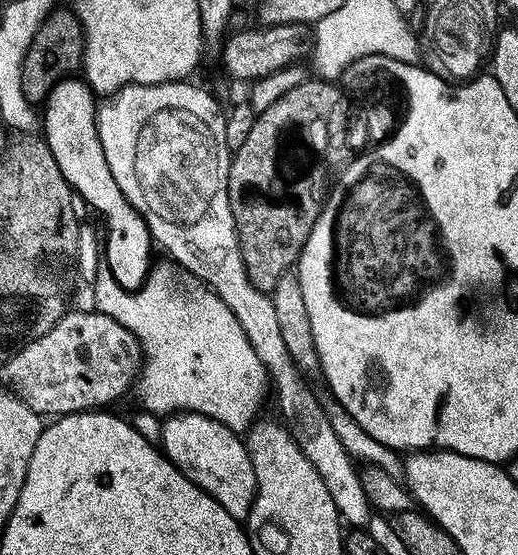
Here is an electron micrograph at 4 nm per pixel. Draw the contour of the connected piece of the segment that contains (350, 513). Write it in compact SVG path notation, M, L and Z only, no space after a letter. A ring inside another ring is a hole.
M169 80L165 84L126 84L110 98L98 105L95 121L101 138L101 148L105 150L105 160L109 162L109 170L113 178L117 178L117 186L121 186L121 194L141 214L151 232L152 241L168 252L170 259L184 273L195 276L206 284L212 292L216 292L233 310L237 322L245 330L253 350L257 350L257 358L265 366L270 383L273 385L273 400L279 403L282 423L297 442L297 446L313 462L317 474L328 487L340 519L353 528L363 528L370 523L370 500L361 486L358 467L351 462L351 456L343 445L341 437L335 433L336 425L327 417L323 402L319 402L307 384L299 367L289 358L289 350L285 350L285 342L281 338L281 326L277 326L277 310L273 310L270 295L257 290L253 282L249 282L249 274L245 270L245 262L241 258L237 230L233 222L233 210L229 210L229 166L231 152L226 145L225 108L222 108L209 93L187 80Z

